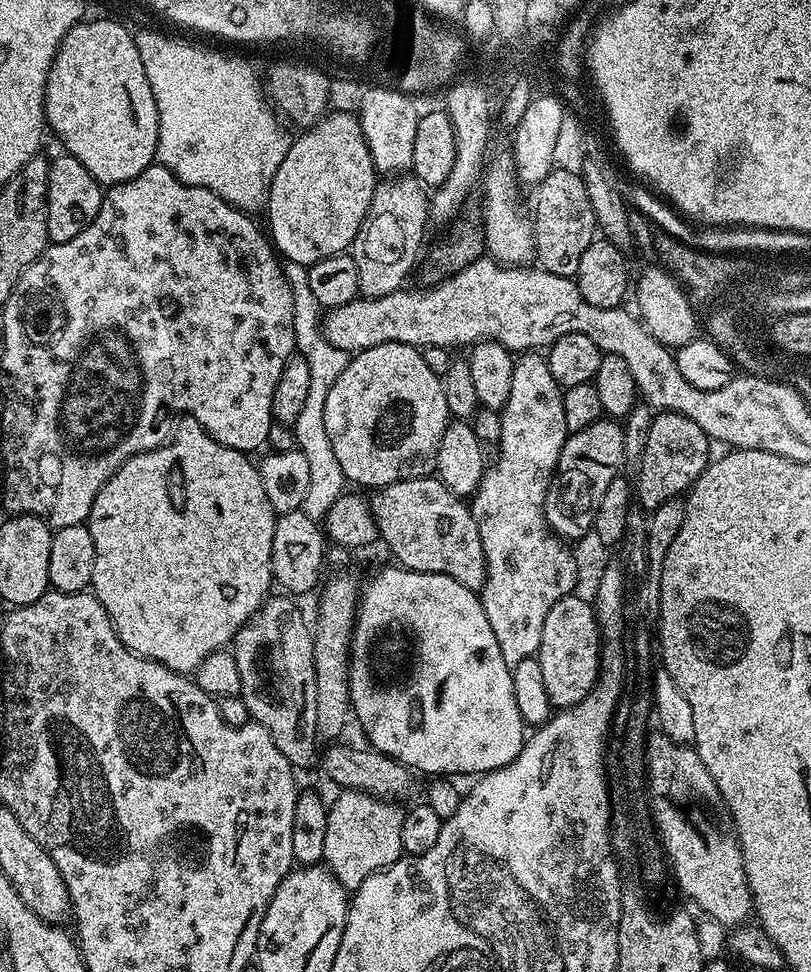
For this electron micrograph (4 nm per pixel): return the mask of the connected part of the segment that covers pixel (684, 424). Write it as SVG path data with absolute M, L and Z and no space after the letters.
M660 412L653 415L650 434L646 438L646 450L635 473L634 496L646 510L662 506L668 499L680 498L691 489L692 483L703 474L710 463L708 456L710 438L698 426L680 412Z

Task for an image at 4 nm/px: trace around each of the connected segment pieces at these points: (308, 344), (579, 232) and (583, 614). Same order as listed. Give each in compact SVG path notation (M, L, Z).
M288 262L284 264L284 273L290 282L294 302L296 352L306 358L310 370L310 394L306 397L306 403L302 405L295 424L291 425L292 433L296 435L296 448L307 459L310 469L310 486L307 487L302 510L306 514L310 514L310 518L320 522L330 510L330 506L334 506L337 498L345 495L346 492L344 471L342 466L338 466L334 446L330 446L330 434L326 434L324 415L326 414L326 394L330 394L330 386L334 386L334 382L338 382L338 374L342 374L342 370L346 370L350 356L349 353L343 352L324 337L322 309L318 298L314 298L314 294L310 290L308 268L303 264Z
M553 167L552 171L535 185L536 212L534 208L534 227L536 229L536 254L535 263L550 274L559 276L575 277L579 264L582 262L582 254L586 254L586 246L597 239L598 229L596 226L596 215L590 206L590 194L586 194L586 186L579 171L571 172L568 168Z
M580 594L564 596L554 606L550 606L550 614L546 614L546 622L542 622L542 642L538 659L542 670L542 683L546 686L548 701L553 709L569 708L582 698L592 693L596 686L596 675L600 669L600 628L596 625L596 610L591 603L588 604L580 597Z

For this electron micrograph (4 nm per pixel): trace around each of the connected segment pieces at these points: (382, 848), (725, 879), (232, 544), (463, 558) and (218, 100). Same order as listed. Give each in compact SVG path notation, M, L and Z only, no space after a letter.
M344 790L336 801L327 805L326 842L323 863L328 871L338 878L344 888L355 890L370 878L370 874L381 872L405 855L402 846L402 818L405 809L399 803L379 800L365 792Z
M659 730L653 731L652 736L647 737L644 746L644 771L646 773L646 785L648 784L648 808L652 811L652 820L656 823L656 832L660 835L660 844L664 847L663 855L666 857L667 867L670 869L670 876L676 879L676 884L705 912L708 916L713 916L720 924L728 924L727 926L739 926L753 915L752 894L748 889L748 879L746 878L746 870L744 869L744 859L742 858L742 850L740 843L736 837L736 828L732 824L732 815L728 812L728 807L724 805L722 794L718 790L718 786L714 782L714 778L710 778L710 770L706 770L706 766L702 766L702 758L698 758L695 747L681 746L675 744L664 732Z
M184 418L175 425L176 433L170 439L149 452L139 452L121 466L98 490L92 509L87 518L90 538L94 538L94 578L90 588L102 602L118 638L131 652L145 656L147 660L158 662L170 670L181 674L195 673L196 667L210 654L227 649L235 641L240 627L263 606L274 588L272 579L272 547L274 546L274 526L277 513L266 498L259 467L251 464L245 453L230 446L222 446L198 421Z
M435 475L412 476L409 480L399 480L393 484L388 484L385 488L373 491L370 496L372 513L376 519L376 525L380 531L379 539L384 540L386 547L392 551L392 556L397 565L401 568L409 568L412 572L429 572L430 574L446 574L454 578L462 586L466 586L470 591L479 593L480 587L484 584L486 578L486 554L482 554L482 538L478 535L478 522L474 522L474 514L471 507L461 497L455 496Z
M137 31L135 38L154 102L158 106L158 163L171 170L183 184L210 190L233 208L249 214L256 214L259 208L261 211L272 191L274 174L278 174L282 158L286 158L288 148L294 142L280 125L281 117L266 99L261 77L256 77L255 70L246 61L227 56L224 52L215 52L212 48L199 48L196 44L163 36L160 32Z

